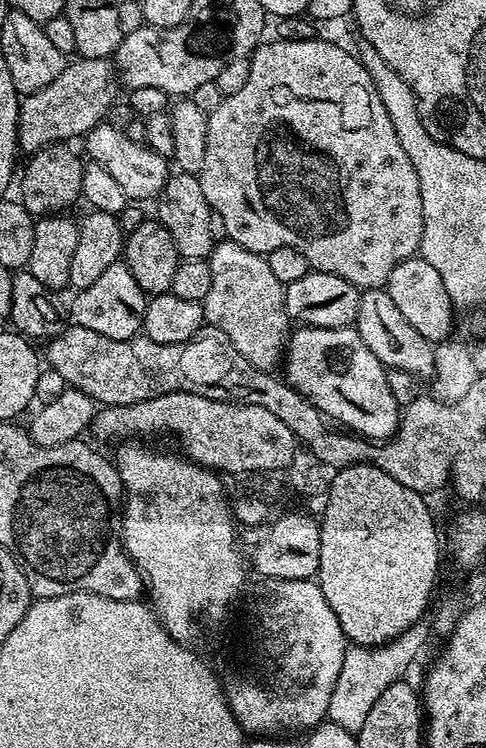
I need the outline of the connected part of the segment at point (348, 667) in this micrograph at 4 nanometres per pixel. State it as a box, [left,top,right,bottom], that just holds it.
[327,622,430,732]

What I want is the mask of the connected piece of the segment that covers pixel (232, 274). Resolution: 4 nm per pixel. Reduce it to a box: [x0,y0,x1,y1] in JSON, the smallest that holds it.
[202,238,286,369]

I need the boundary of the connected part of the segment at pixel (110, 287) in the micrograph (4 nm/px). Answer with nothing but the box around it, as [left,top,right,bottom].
[72,262,146,340]

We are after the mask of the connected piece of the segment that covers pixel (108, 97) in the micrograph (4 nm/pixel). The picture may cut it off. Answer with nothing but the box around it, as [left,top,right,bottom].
[16,58,114,154]

